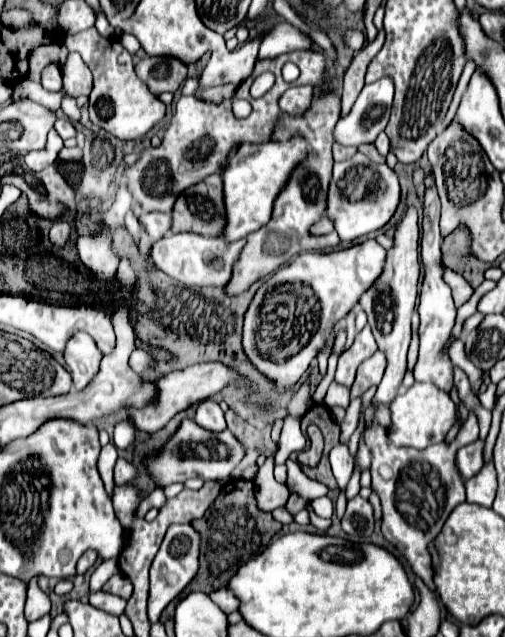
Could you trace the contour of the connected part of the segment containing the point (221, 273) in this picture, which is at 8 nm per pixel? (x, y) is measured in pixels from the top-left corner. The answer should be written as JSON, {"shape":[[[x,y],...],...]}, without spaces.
{"shape":[[[178,233],[178,235],[166,235],[164,239],[156,241],[152,245],[152,259],[162,273],[182,281],[188,287],[226,287],[230,283],[234,261],[238,261],[242,253],[242,245],[246,245],[244,239],[226,241],[222,237]]]}

